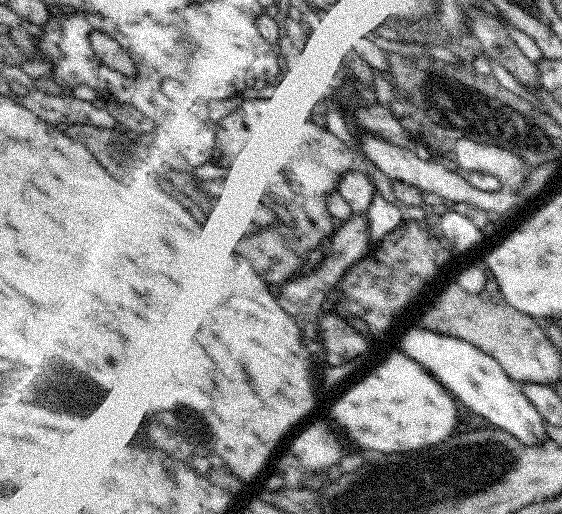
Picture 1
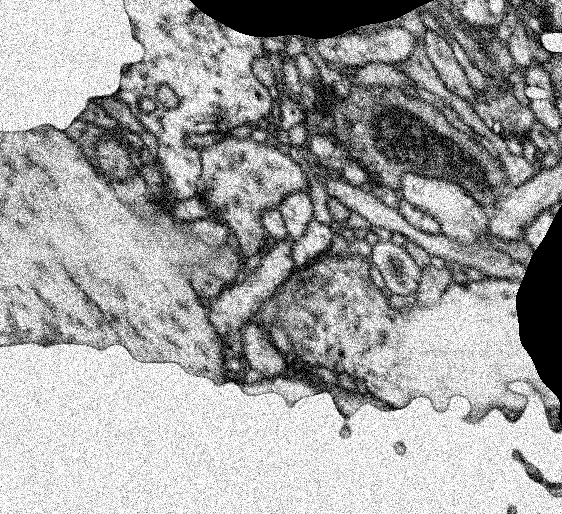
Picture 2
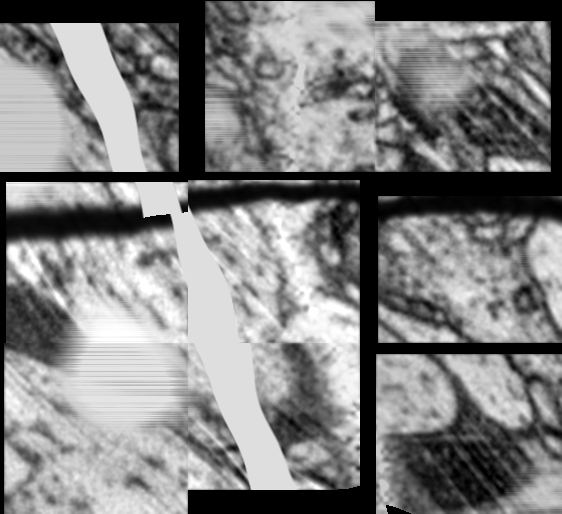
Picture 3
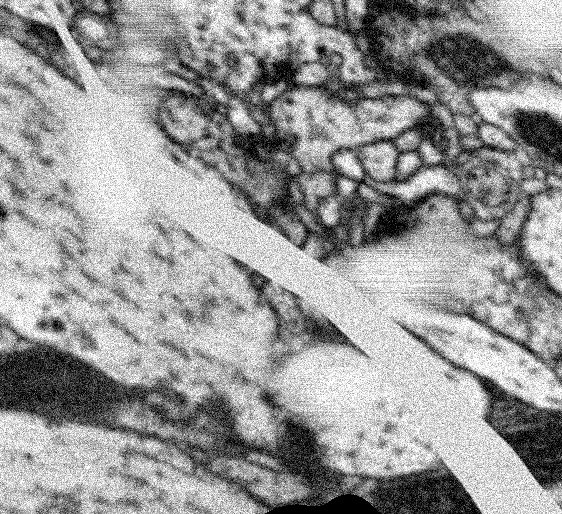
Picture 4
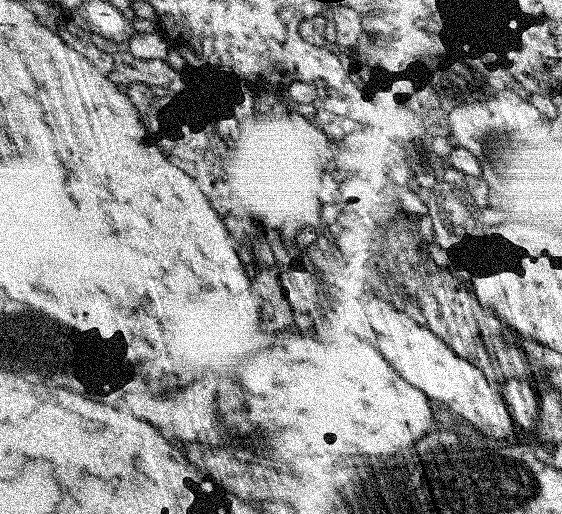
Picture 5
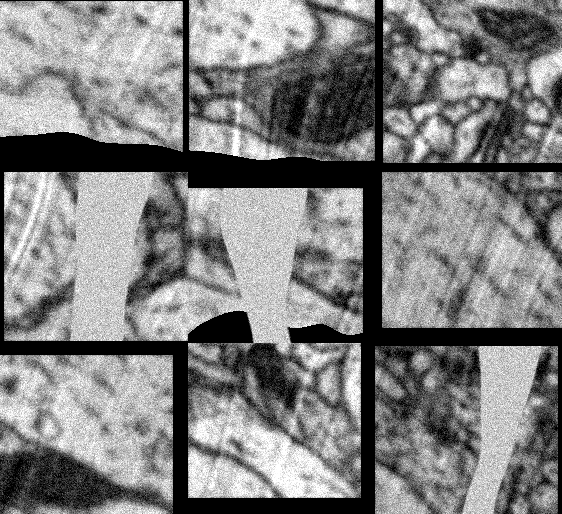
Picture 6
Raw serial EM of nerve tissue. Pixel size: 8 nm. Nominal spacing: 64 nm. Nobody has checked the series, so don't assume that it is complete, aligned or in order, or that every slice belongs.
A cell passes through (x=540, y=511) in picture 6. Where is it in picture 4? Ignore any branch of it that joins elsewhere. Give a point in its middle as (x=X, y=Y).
(x=315, y=187)

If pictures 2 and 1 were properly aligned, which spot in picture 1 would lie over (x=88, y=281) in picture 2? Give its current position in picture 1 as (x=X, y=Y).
(x=119, y=259)

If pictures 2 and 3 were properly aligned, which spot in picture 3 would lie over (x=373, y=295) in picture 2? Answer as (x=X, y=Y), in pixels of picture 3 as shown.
(x=463, y=223)

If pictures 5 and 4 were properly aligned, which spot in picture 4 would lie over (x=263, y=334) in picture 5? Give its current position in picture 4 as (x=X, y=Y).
(x=276, y=343)

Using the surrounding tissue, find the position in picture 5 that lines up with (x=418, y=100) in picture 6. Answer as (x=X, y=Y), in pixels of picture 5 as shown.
(x=339, y=163)

